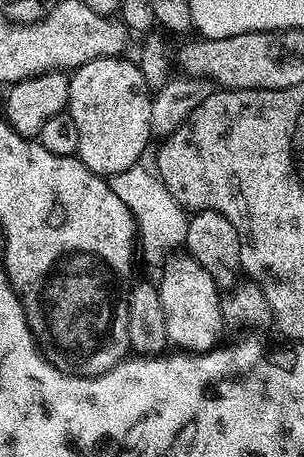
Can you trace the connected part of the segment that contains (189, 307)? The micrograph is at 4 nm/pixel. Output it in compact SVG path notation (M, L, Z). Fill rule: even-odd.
M174 256L161 267L162 279L156 285L164 316L168 320L170 346L187 354L204 354L223 341L222 298L220 288L201 262L191 256Z

